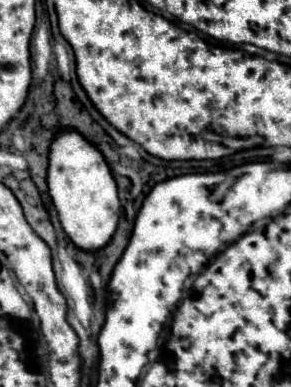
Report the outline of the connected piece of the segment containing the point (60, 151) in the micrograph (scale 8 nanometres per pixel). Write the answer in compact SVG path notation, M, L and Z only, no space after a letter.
M63 131L63 135L57 135L51 143L47 185L61 227L75 247L83 251L103 249L111 241L121 215L117 185L103 155L77 131Z

